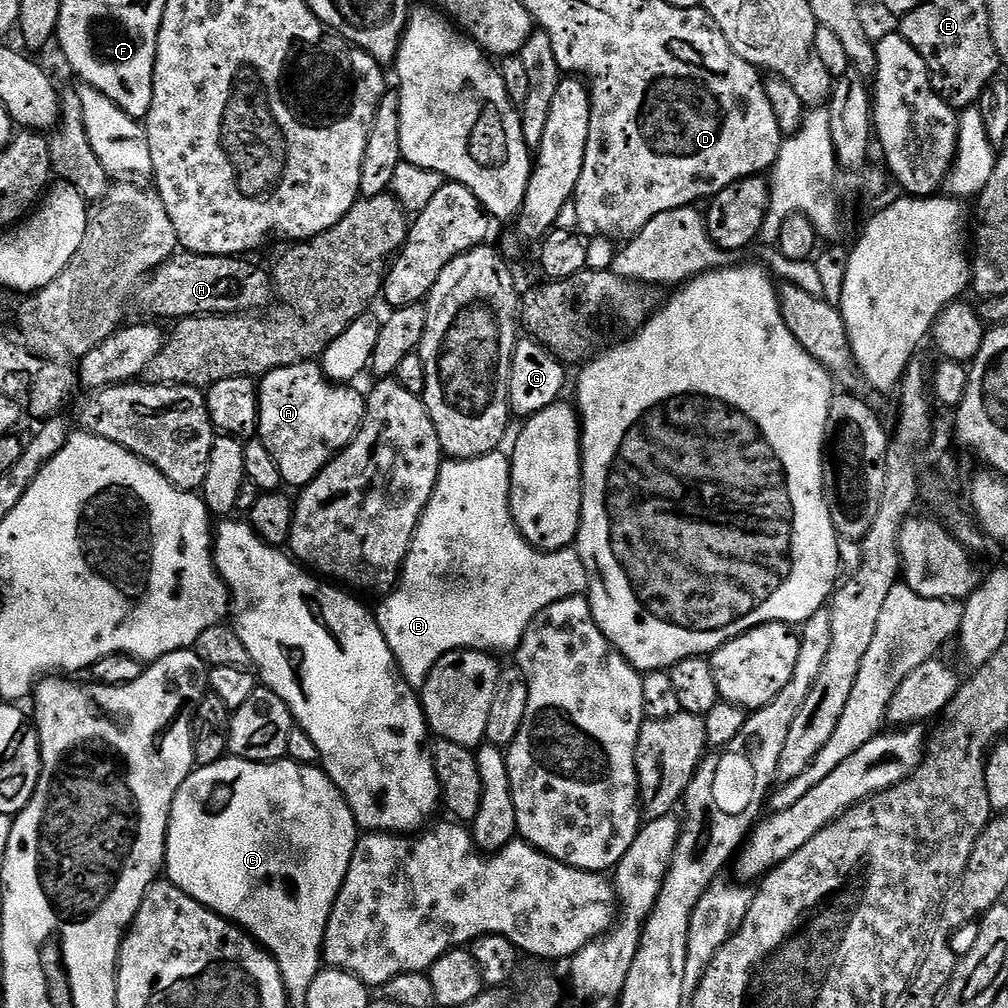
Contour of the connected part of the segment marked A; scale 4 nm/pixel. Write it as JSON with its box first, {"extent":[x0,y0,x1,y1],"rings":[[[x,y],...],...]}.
{"extent":[258,362,365,490],"rings":[[[316,362],[270,370],[265,376],[259,377],[258,391],[258,438],[264,443],[266,450],[270,450],[274,462],[278,462],[281,481],[292,490],[305,488],[354,439],[360,423],[364,421],[365,393],[355,392],[352,386],[341,386],[329,380],[324,375],[323,367]]]}

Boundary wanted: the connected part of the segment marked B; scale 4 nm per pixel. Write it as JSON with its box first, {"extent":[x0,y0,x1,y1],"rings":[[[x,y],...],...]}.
{"extent":[374,451,588,689],"rings":[[[494,451],[482,458],[473,460],[445,459],[440,466],[440,473],[436,479],[436,489],[422,514],[422,518],[416,527],[416,533],[412,539],[412,549],[404,560],[404,570],[400,573],[399,581],[395,588],[379,601],[380,609],[375,609],[374,615],[386,642],[390,646],[392,656],[396,659],[396,667],[400,669],[404,681],[412,688],[423,689],[430,670],[442,657],[451,652],[463,652],[471,650],[474,652],[500,652],[515,653],[520,647],[522,638],[534,622],[534,618],[546,606],[554,606],[554,602],[562,602],[571,596],[584,596],[588,590],[588,567],[582,562],[579,551],[575,547],[564,548],[561,552],[539,552],[530,542],[526,542],[524,535],[518,530],[518,526],[512,517],[510,510],[510,482],[512,481],[512,465],[509,457],[503,456],[500,452]]]}

